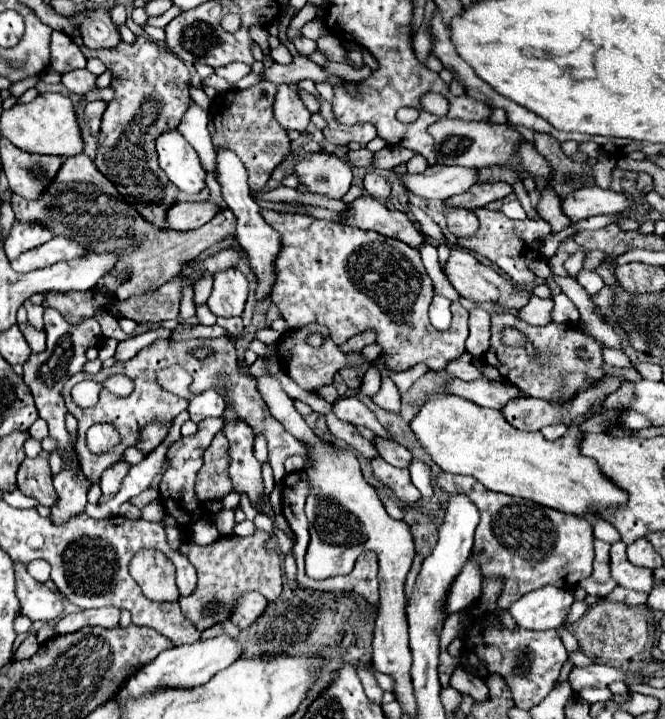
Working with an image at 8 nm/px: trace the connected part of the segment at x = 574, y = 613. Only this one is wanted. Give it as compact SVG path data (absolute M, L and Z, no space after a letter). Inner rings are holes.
M575 601L575 603L573 603L573 607L571 607L571 611L569 611L569 615L567 615L565 625L575 623L575 621L585 613L585 609L587 609L587 603L585 603L585 601Z

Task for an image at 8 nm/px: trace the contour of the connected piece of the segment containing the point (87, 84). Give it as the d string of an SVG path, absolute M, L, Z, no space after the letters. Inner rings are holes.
M75 69L75 71L65 73L61 83L63 83L71 93L85 95L89 89L95 89L95 87L97 87L97 77L91 75L87 69Z

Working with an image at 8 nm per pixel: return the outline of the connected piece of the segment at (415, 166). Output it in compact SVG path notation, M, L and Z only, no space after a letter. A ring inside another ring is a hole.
M413 155L413 157L407 161L409 173L421 173L421 171L425 171L427 167L429 167L429 163L427 163L427 159L425 159L423 155Z

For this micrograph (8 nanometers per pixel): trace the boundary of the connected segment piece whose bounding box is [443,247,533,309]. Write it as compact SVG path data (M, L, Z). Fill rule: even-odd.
M455 247L451 249L451 255L445 263L445 277L451 281L451 285L457 289L457 293L465 299L471 299L475 303L501 303L505 307L523 307L525 303L528 303L532 292L530 291L517 291L509 279L505 279L503 275L499 275L497 271L493 271L491 267L483 265L477 261L477 257L471 253L471 251L463 251L461 247Z

